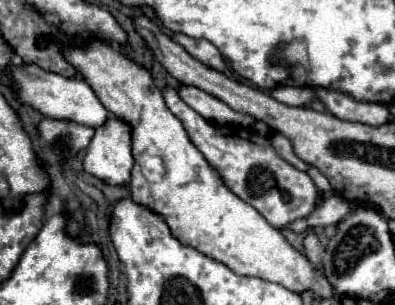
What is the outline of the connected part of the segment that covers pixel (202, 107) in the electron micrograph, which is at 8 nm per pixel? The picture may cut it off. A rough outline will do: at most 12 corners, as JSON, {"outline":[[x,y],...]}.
{"outline":[[179,87],[181,99],[203,119],[219,125],[253,127],[255,119],[233,111],[217,97]]}

